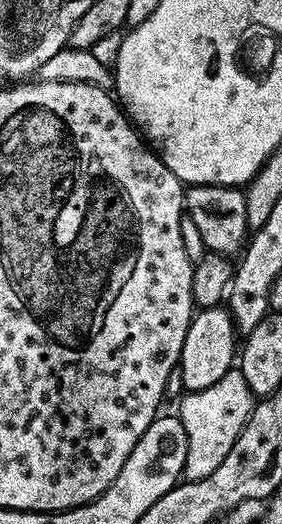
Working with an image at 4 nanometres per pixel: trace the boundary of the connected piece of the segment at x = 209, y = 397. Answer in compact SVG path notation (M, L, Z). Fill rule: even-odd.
M232 369L217 381L217 385L209 385L209 389L193 391L182 396L177 414L185 425L187 434L187 456L185 457L185 475L187 479L209 477L221 461L229 454L229 449L243 432L247 419L257 402L251 394L245 377L237 369Z

